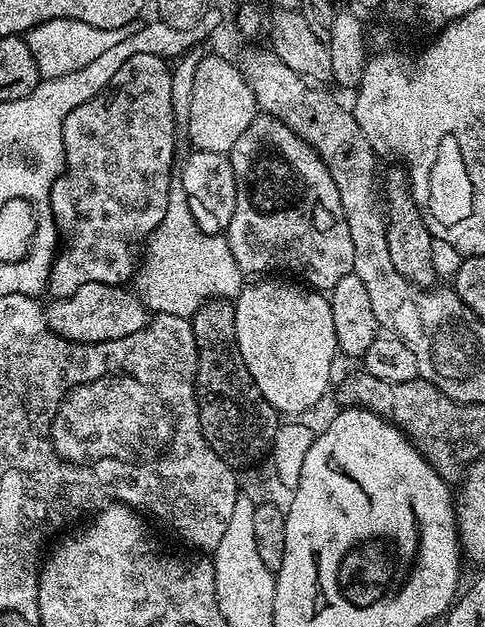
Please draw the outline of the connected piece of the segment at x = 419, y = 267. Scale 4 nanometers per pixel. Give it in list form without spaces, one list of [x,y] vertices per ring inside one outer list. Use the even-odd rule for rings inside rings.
[[[396,166],[382,175],[382,199],[386,204],[386,241],[390,249],[390,261],[394,261],[394,269],[398,269],[398,273],[402,273],[402,277],[410,280],[415,287],[428,289],[437,282],[436,259],[432,256],[434,240],[424,220],[424,212],[412,196],[412,184],[408,181],[407,170],[403,166]]]

